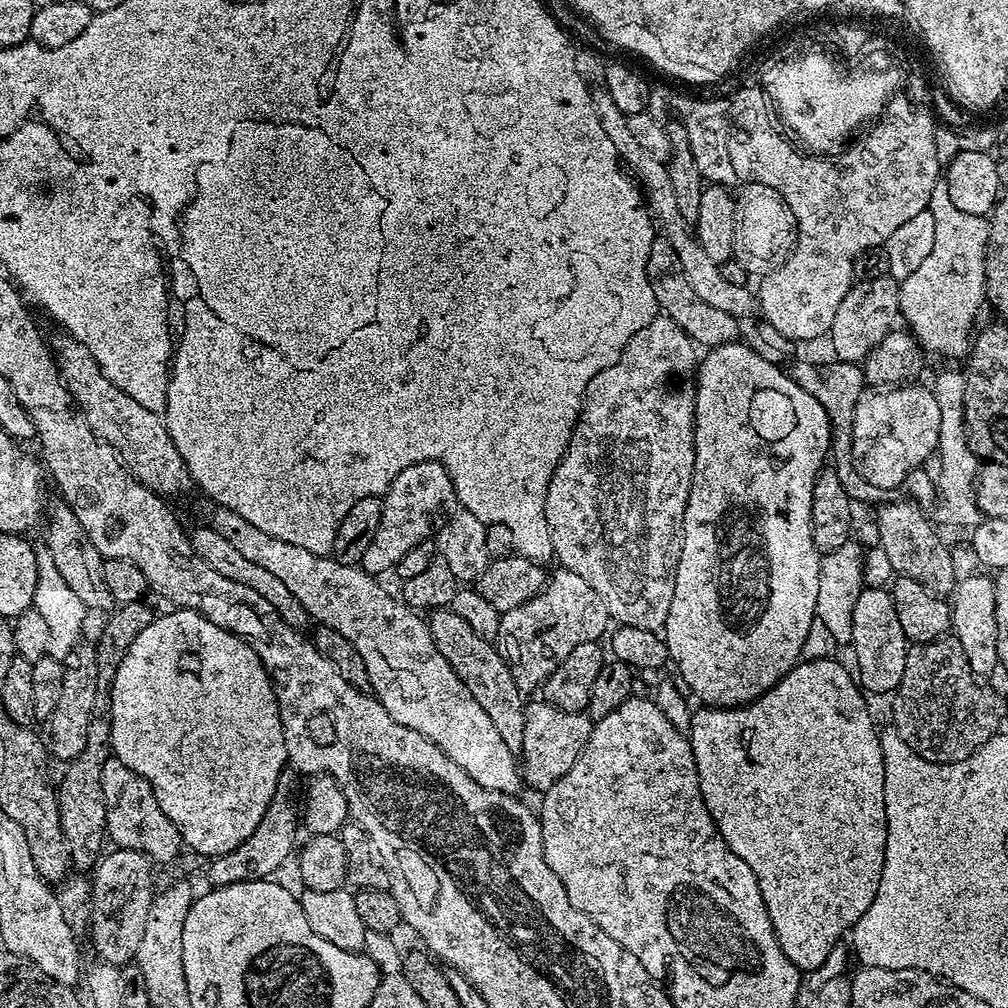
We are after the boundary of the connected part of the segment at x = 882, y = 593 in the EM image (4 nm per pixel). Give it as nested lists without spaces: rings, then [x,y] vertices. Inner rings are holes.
[[[864,586],[854,607],[853,638],[850,645],[851,651],[856,651],[855,671],[863,691],[868,694],[895,693],[906,670],[906,654],[909,647],[910,641],[902,634],[902,626],[898,622],[898,610],[892,601],[891,591],[887,587]]]

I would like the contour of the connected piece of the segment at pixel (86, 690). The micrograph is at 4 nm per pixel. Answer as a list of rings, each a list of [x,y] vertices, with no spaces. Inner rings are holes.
[[[92,642],[77,644],[70,654],[66,654],[64,673],[62,674],[62,691],[58,697],[58,706],[54,706],[54,714],[46,722],[46,744],[61,762],[78,758],[82,754],[82,746],[86,746],[86,730],[90,730],[90,718],[94,714],[94,698],[98,694],[98,658],[96,646]]]

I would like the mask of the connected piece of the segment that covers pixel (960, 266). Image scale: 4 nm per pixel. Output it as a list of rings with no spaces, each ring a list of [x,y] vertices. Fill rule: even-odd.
[[[938,182],[932,191],[927,211],[934,214],[934,250],[924,259],[922,266],[914,270],[900,285],[900,316],[905,320],[916,341],[925,353],[936,356],[963,357],[970,348],[970,337],[973,335],[972,323],[980,312],[980,303],[986,300],[986,249],[988,246],[989,221],[982,216],[966,214],[954,206],[948,193],[947,183]]]

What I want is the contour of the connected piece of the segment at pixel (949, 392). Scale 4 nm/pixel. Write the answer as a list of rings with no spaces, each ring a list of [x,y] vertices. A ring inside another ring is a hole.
[[[961,369],[944,370],[938,373],[934,382],[931,381],[931,390],[938,401],[939,413],[942,417],[942,426],[939,428],[939,446],[937,457],[940,456],[940,470],[936,472],[936,494],[940,496],[935,510],[932,510],[933,519],[952,526],[971,527],[976,520],[975,501],[964,500],[964,488],[968,489],[975,481],[976,473],[980,468],[980,458],[972,451],[968,444],[965,418],[965,378]]]

